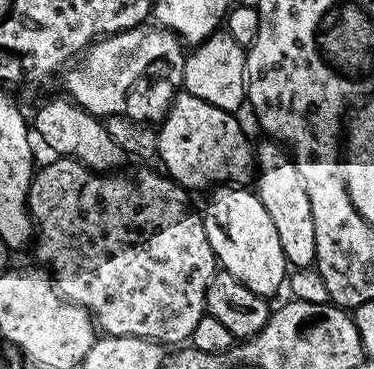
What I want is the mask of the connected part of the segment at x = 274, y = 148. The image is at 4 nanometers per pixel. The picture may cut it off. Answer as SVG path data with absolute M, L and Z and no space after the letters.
M269 138L263 141L256 148L256 191L260 202L264 202L264 210L268 210L276 225L287 265L294 270L313 265L316 258L316 226L312 223L312 202L308 202L308 190L304 190L300 170L296 170L293 155L283 145Z

